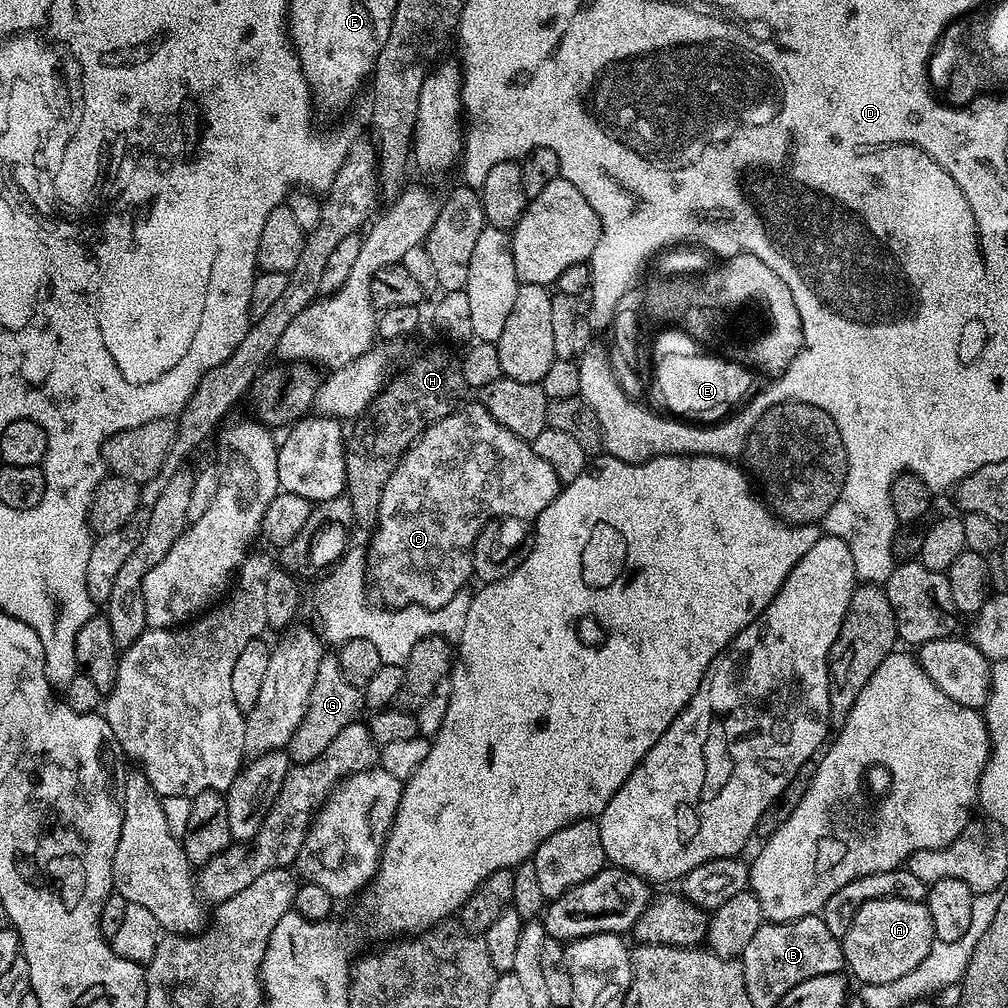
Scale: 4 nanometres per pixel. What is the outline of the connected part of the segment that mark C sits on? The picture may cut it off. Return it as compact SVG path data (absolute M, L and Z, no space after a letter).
M467 404L434 422L409 446L382 490L376 526L371 533L372 545L366 548L366 564L371 575L372 572L376 575L376 588L385 605L446 606L454 594L465 591L464 583L473 579L472 547L488 521L501 520L504 516L535 521L560 493L562 485L554 466L538 458L529 441L506 430L483 404Z

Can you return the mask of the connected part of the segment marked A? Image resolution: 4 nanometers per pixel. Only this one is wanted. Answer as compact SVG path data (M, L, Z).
M878 898L866 902L854 914L854 922L850 922L850 930L842 938L844 946L844 962L847 971L852 971L851 979L860 980L861 985L894 982L894 978L902 978L902 974L910 974L926 954L930 954L932 945L937 941L934 934L934 922L930 922L930 910L924 902L906 902L898 898Z

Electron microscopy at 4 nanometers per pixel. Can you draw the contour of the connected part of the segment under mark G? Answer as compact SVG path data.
M325 654L322 662L318 662L318 674L314 677L314 690L310 690L310 702L298 730L294 730L294 738L290 738L287 746L288 759L293 765L314 762L346 726L357 723L361 719L360 712L365 711L364 694L361 689L350 686L342 674L342 666L335 654Z

